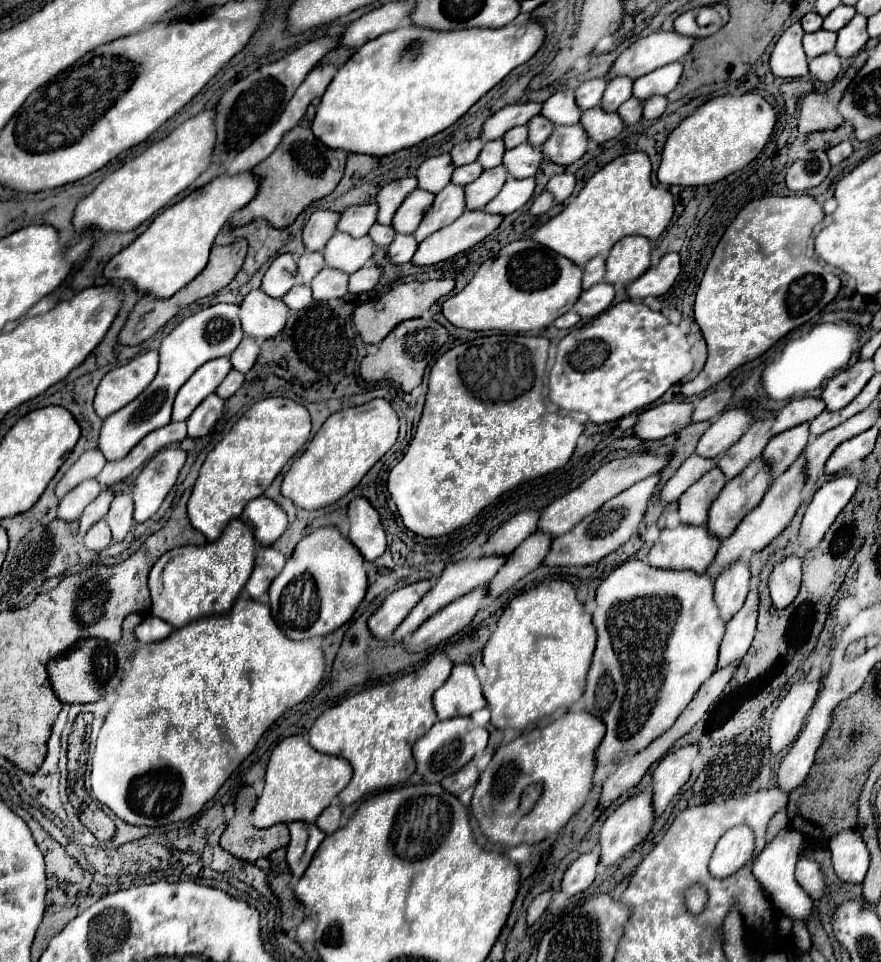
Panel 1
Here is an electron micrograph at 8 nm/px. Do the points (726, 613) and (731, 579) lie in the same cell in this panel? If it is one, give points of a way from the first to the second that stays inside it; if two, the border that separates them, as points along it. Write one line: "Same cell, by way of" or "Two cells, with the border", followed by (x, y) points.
Same cell, by way of (728, 595)

